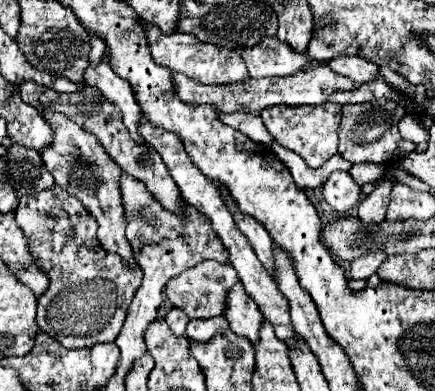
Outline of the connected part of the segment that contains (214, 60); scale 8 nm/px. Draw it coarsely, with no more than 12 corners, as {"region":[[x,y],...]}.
{"region":[[191,34],[147,42],[159,66],[201,84],[249,80],[241,52]]}

